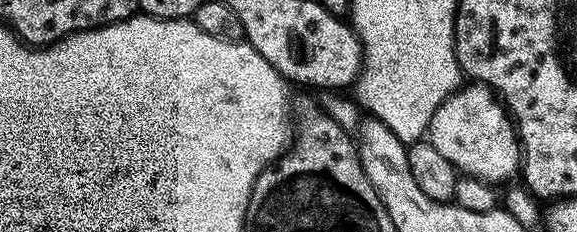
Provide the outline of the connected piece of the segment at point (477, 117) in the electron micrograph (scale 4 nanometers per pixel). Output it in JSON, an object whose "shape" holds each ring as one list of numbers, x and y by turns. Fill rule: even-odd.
{"shape":[[466,84,447,96,444,104,432,112,426,138,455,170,489,184,509,183,509,178,513,174,515,177,522,165,522,143,518,141,514,119,489,86]]}

